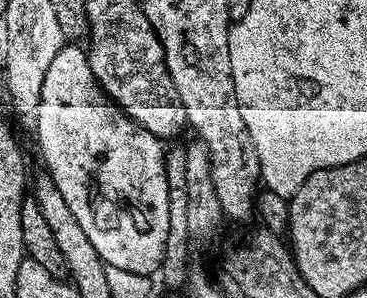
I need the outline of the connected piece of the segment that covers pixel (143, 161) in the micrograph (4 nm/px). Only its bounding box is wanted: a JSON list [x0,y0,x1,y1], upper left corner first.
[38,46,168,277]

